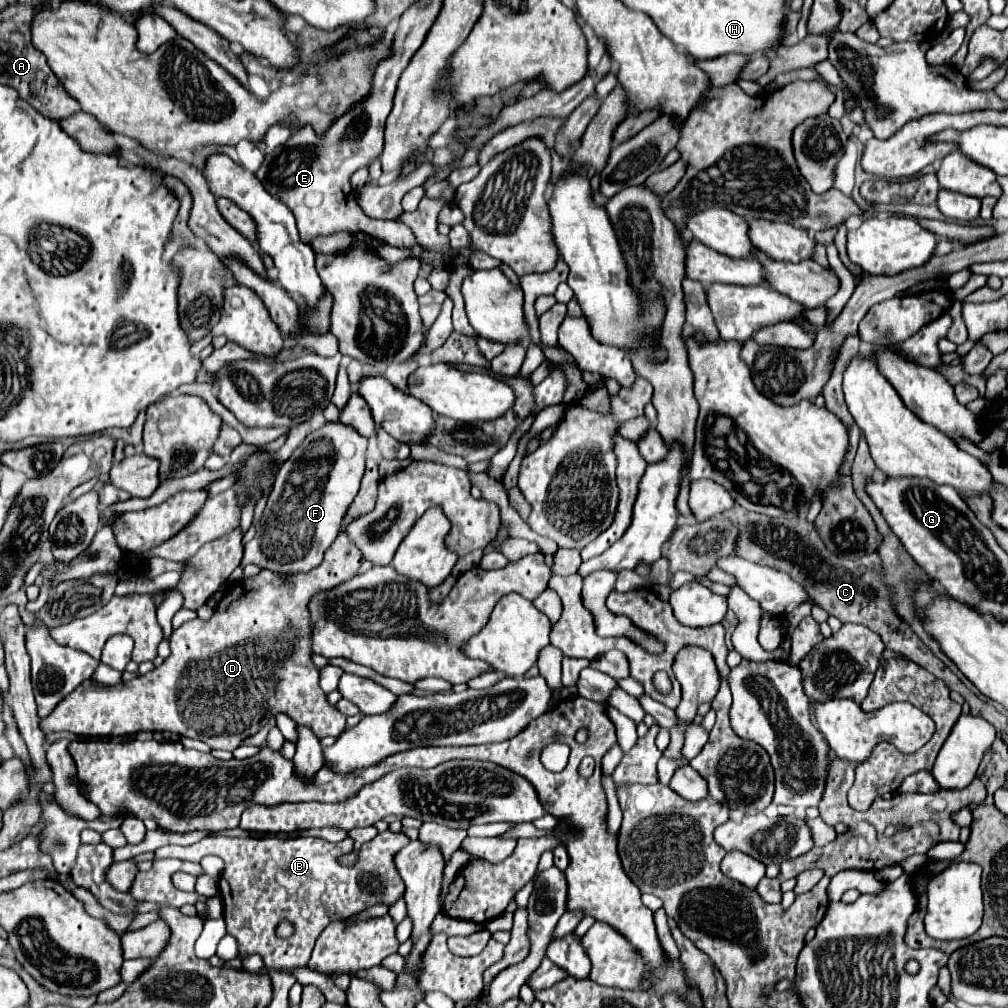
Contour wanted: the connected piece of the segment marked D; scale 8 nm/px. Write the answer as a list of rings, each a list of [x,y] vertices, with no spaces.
[[[375,438],[369,439],[368,449],[366,453],[366,467],[365,475],[363,475],[363,481],[361,481],[361,489],[357,493],[357,497],[353,499],[353,503],[349,505],[345,517],[343,517],[343,523],[341,523],[341,531],[337,535],[337,539],[333,541],[333,545],[325,551],[325,559],[321,565],[317,565],[315,569],[307,571],[307,573],[287,573],[287,575],[281,575],[281,573],[275,573],[275,571],[269,571],[269,569],[261,569],[259,575],[255,577],[249,577],[249,579],[241,579],[237,583],[233,583],[227,593],[223,595],[223,599],[219,601],[217,609],[213,611],[213,615],[203,621],[203,619],[193,619],[193,621],[187,621],[183,623],[179,629],[173,631],[171,635],[171,655],[165,659],[165,663],[145,675],[139,675],[135,677],[133,681],[129,683],[117,683],[113,687],[105,687],[105,685],[97,685],[97,683],[91,683],[89,679],[83,681],[71,695],[67,695],[61,705],[55,707],[55,713],[51,713],[51,717],[47,719],[41,719],[41,729],[45,733],[51,733],[51,731],[69,731],[73,735],[83,735],[83,737],[95,737],[95,735],[101,735],[101,737],[117,737],[117,735],[133,735],[133,733],[139,733],[139,731],[169,731],[169,733],[177,733],[181,737],[191,737],[191,739],[199,739],[203,743],[207,743],[211,749],[227,749],[227,751],[235,751],[239,747],[239,743],[251,735],[255,735],[259,729],[261,729],[261,719],[265,719],[265,713],[267,717],[275,717],[277,713],[285,713],[287,717],[291,717],[297,725],[305,725],[309,727],[311,731],[315,731],[317,737],[327,737],[327,735],[333,735],[337,737],[339,733],[345,731],[345,721],[347,717],[327,701],[327,695],[321,691],[319,687],[319,669],[313,665],[311,661],[311,655],[313,655],[313,649],[311,649],[311,635],[313,635],[313,625],[311,625],[311,615],[309,615],[309,601],[315,593],[321,593],[321,591],[329,591],[329,589],[335,589],[337,585],[341,585],[343,581],[347,581],[347,577],[353,577],[361,563],[363,563],[363,553],[357,549],[357,545],[349,539],[347,535],[347,525],[363,515],[367,515],[371,511],[371,507],[375,507],[375,501],[377,501],[377,485],[379,485],[379,473],[377,473],[378,465],[382,460],[381,453],[379,451]]]

